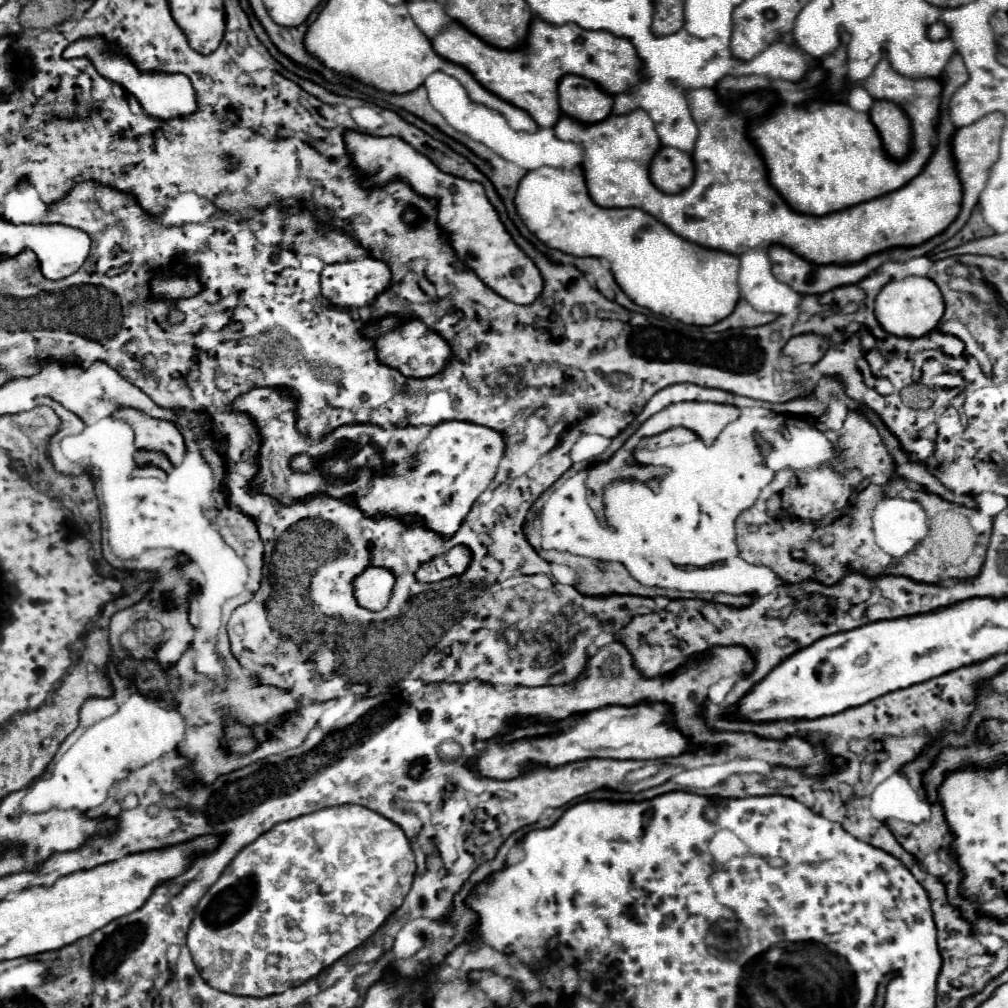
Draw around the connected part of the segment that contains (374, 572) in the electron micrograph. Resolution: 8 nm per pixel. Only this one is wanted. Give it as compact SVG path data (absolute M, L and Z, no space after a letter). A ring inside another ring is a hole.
M368 566L362 574L358 574L352 580L354 598L362 608L370 612L380 612L386 608L394 584L396 584L396 576L392 574L392 570L384 566Z

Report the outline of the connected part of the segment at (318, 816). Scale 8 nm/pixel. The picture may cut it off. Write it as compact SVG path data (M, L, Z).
M344 804L344 806L332 806L332 808L322 808L318 812L298 816L294 820L286 820L276 824L272 830L256 838L250 846L242 848L236 858L226 866L222 876L210 886L210 890L204 894L200 904L196 906L196 918L192 920L190 932L188 932L188 948L192 952L194 964L198 966L202 978L214 986L216 990L236 994L236 996L270 996L270 994L280 994L282 990L300 986L302 982L316 978L320 970L326 966L332 966L338 958L354 950L354 946L360 946L382 922L402 904L402 898L408 894L414 878L416 862L414 854L410 850L410 842L406 840L404 832L400 826L394 826L394 822L382 818L380 814L374 814L372 810L366 810L364 806L354 806L354 804Z

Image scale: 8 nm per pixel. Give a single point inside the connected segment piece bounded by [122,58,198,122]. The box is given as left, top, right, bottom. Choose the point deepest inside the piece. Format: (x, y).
(165, 96)

